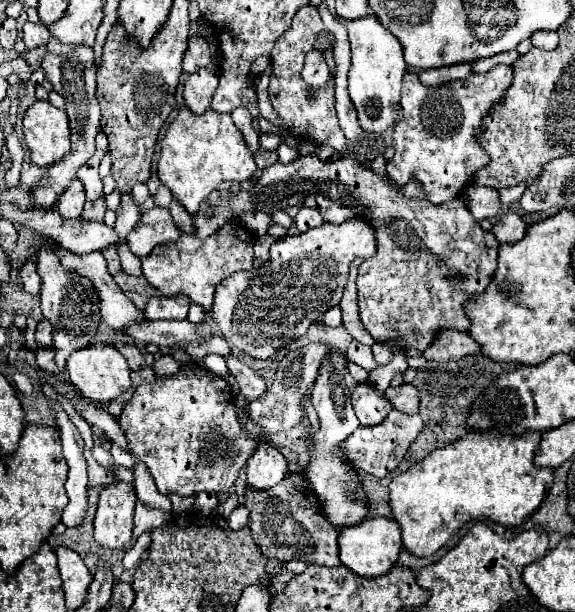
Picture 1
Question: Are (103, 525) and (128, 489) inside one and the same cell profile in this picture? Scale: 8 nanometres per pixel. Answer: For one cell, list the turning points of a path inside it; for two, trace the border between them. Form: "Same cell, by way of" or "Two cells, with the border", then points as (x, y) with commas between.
Same cell, by way of (105, 497)

